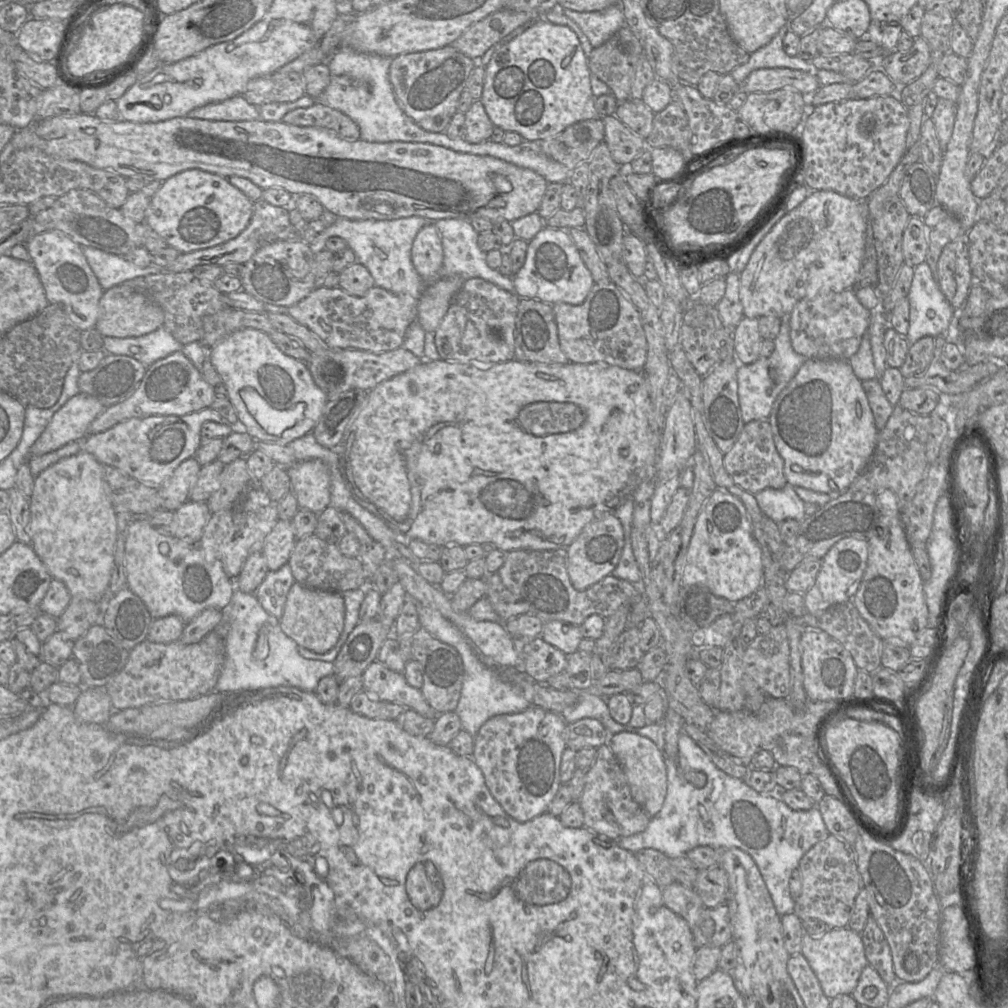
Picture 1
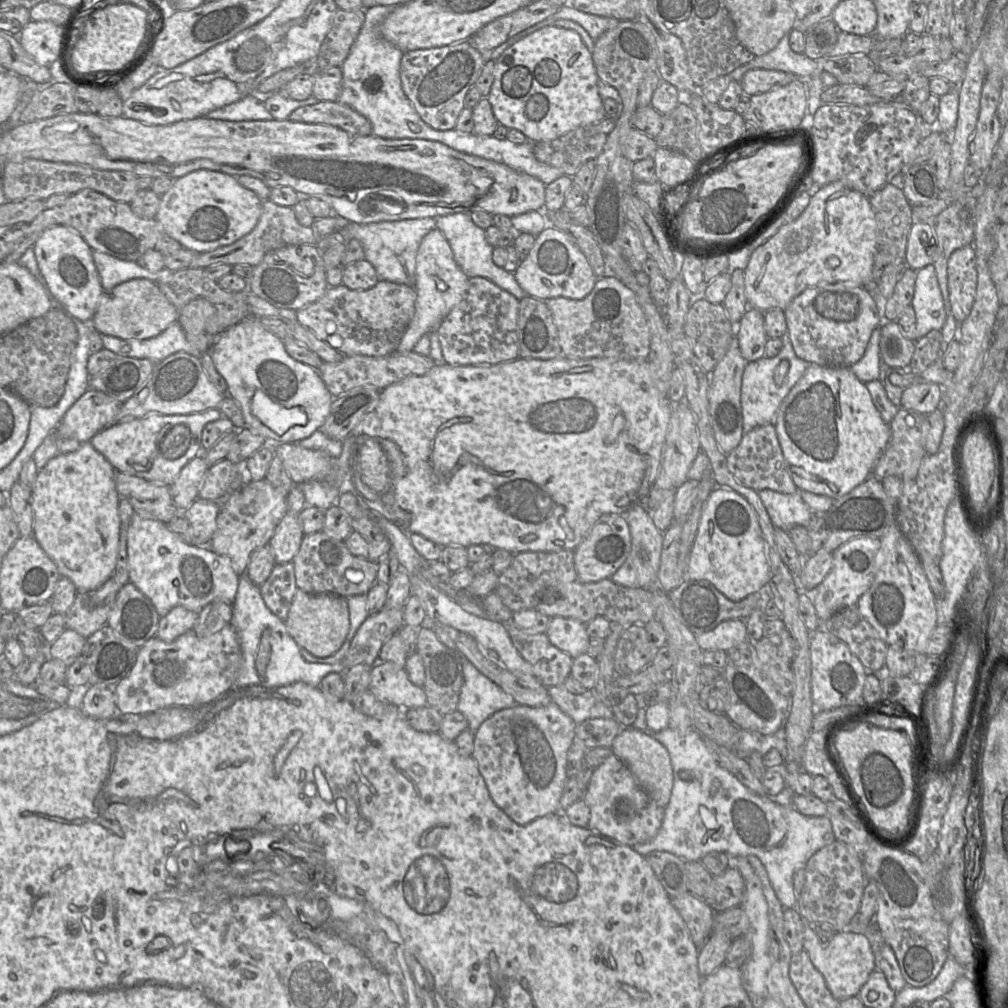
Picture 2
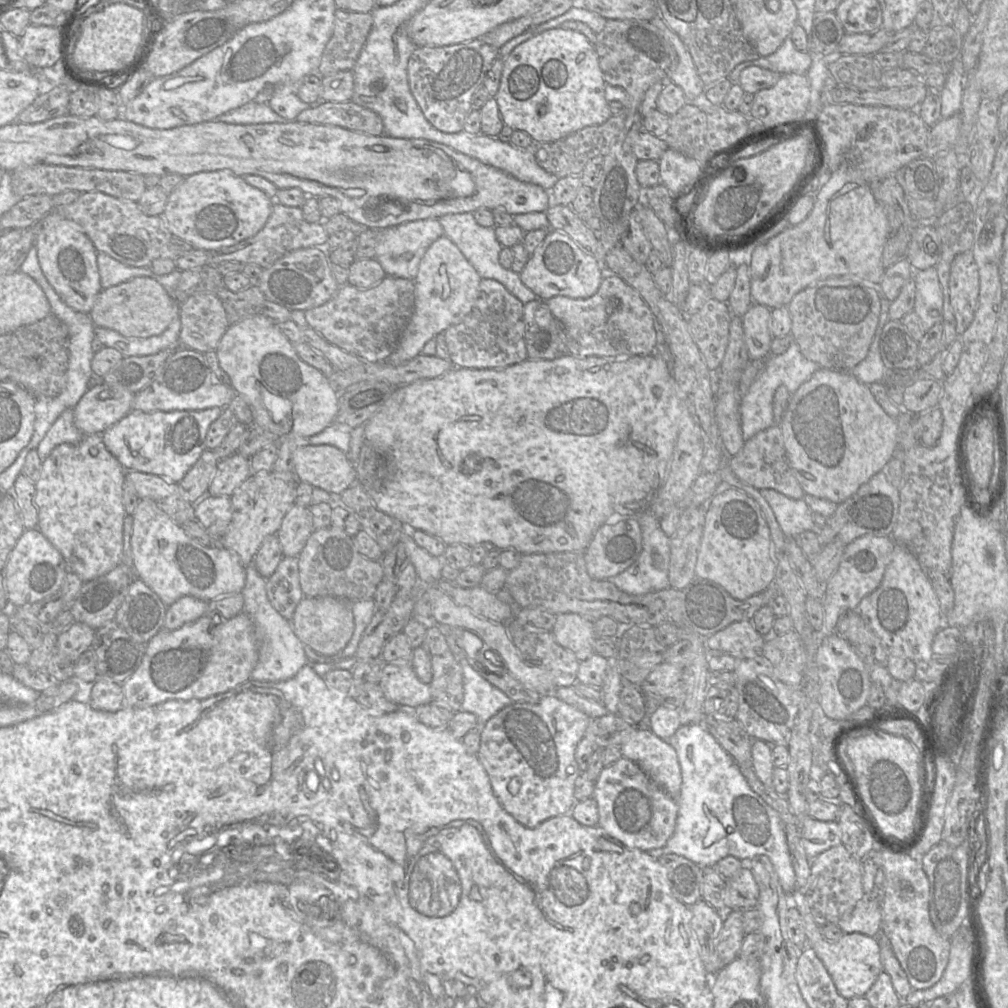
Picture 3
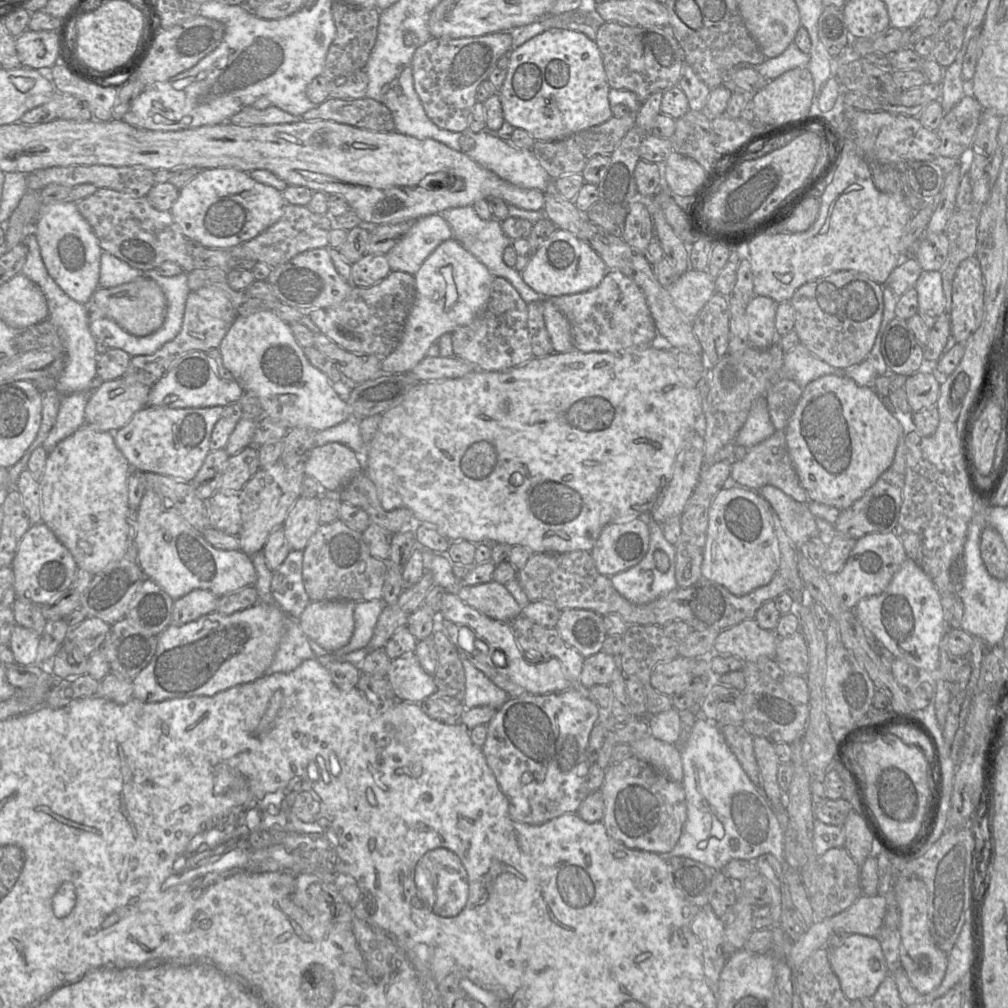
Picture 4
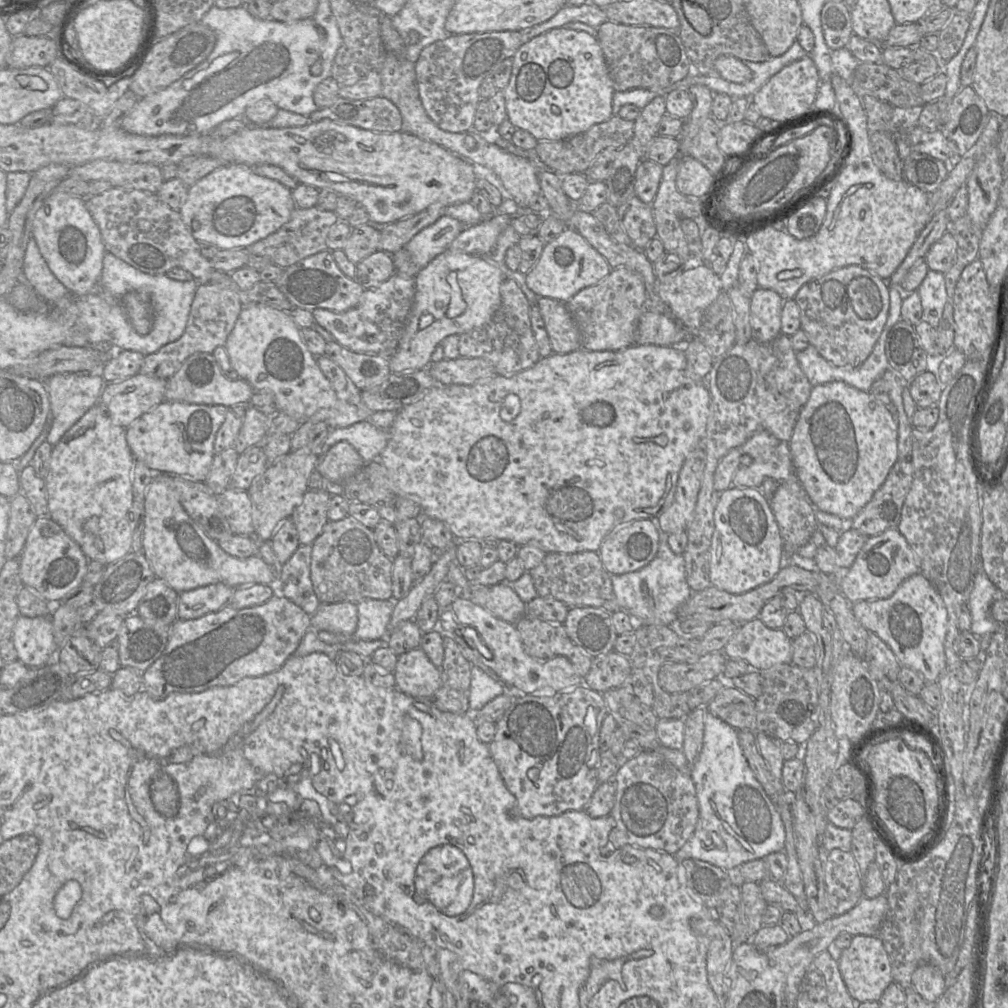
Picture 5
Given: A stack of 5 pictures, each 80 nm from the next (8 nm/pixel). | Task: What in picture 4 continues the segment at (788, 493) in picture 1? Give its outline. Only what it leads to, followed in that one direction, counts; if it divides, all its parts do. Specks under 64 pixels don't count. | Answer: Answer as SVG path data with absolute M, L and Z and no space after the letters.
M765 485L755 491L763 495L775 510L785 533L797 550L810 538L819 536L815 516L806 503L794 500L773 485Z

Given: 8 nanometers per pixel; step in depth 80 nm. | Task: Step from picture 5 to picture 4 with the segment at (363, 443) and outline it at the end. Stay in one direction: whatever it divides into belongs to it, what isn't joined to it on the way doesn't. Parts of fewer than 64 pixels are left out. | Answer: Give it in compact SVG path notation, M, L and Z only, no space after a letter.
M349 417L346 421L320 431L316 434L315 445L323 446L327 443L338 442L352 449L365 463L369 452L369 445L365 445L360 433L359 419Z

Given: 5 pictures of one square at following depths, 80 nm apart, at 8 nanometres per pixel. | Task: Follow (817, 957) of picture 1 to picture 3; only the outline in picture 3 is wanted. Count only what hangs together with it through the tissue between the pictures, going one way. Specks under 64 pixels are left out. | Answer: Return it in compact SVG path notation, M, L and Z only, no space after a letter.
M799 888L792 892L792 903L801 916L807 947L813 949L821 960L838 993L846 1000L863 997L883 971L880 960L880 947L876 937L854 932L844 933L836 942L826 942L820 933L820 926L814 921L805 896Z

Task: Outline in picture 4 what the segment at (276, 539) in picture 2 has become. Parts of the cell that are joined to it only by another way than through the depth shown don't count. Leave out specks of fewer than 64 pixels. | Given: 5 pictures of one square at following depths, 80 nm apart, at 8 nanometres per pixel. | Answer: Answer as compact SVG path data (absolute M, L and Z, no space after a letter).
M299 497L282 524L291 550L303 551L311 536L321 525L319 519L320 497Z

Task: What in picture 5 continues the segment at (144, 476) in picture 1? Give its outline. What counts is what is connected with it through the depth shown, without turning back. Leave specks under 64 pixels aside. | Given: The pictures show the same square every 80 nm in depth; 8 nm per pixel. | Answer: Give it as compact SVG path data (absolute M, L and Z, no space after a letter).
M163 401L143 414L133 424L125 428L127 444L136 461L142 461L154 473L184 476L196 481L204 481L210 471L217 431L225 421L228 407L224 405L188 404L178 401Z

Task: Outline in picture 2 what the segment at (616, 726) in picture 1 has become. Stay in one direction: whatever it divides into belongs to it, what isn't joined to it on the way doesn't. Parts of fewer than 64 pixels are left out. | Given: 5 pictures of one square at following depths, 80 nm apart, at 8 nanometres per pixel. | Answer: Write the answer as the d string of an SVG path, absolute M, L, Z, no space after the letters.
M562 685L547 688L552 702L577 724L592 718L615 718L612 710L593 691L574 694Z

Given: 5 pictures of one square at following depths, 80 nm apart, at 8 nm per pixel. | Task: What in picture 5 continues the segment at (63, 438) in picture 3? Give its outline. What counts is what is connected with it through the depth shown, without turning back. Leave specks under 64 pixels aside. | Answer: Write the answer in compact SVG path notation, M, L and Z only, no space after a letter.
M76 372L55 374L47 379L38 379L46 383L50 399L51 423L46 441L53 447L59 442L63 435L94 405L99 402L102 392L102 377L97 373Z

